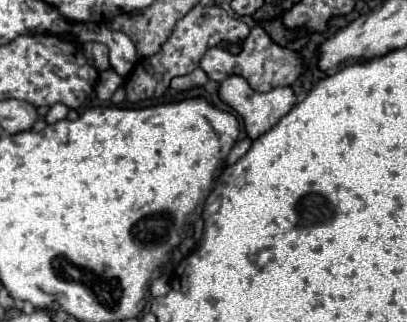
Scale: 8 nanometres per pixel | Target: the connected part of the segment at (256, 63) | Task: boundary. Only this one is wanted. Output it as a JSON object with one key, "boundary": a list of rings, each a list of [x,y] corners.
{"boundary":[[[259,25],[251,27],[249,35],[245,37],[245,41],[239,43],[239,47],[241,51],[237,55],[229,51],[229,45],[225,41],[211,47],[201,59],[201,69],[207,73],[209,79],[217,83],[225,81],[231,75],[241,75],[249,83],[249,87],[255,91],[271,91],[275,87],[293,85],[307,71],[303,55],[299,51],[291,51],[289,47],[281,47],[273,43],[271,37],[265,33],[265,29]]]}

